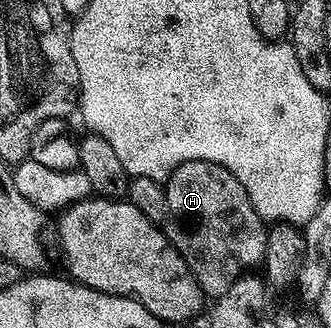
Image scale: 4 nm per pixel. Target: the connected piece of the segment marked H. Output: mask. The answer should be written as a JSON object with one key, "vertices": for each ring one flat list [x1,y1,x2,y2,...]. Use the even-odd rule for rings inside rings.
{"vertices":[[192,160,175,168,164,183,166,239,188,264,203,295,216,300,236,279,253,271,265,256,267,223,252,208,252,200,228,168,208,160]]}

